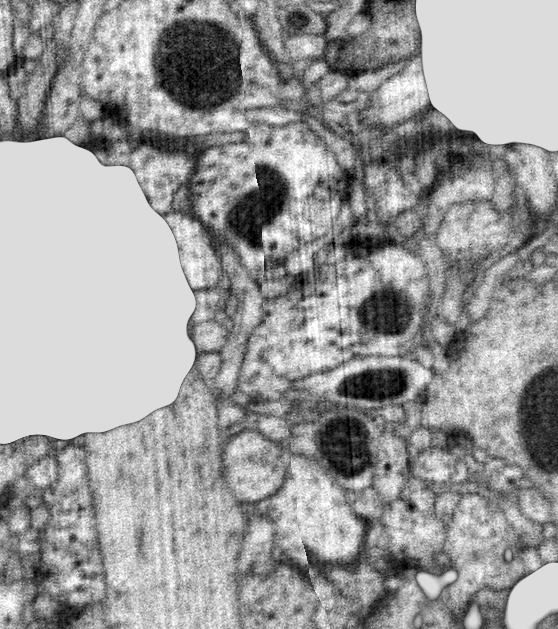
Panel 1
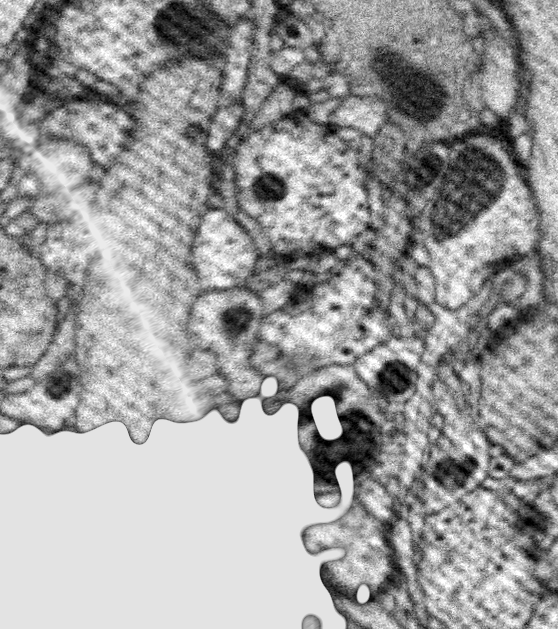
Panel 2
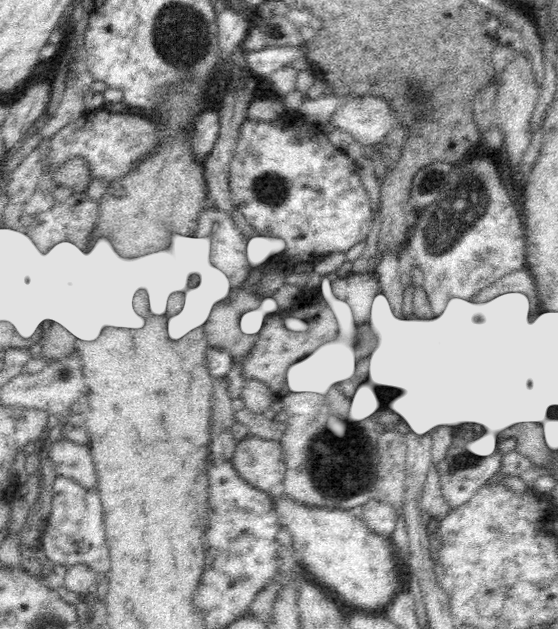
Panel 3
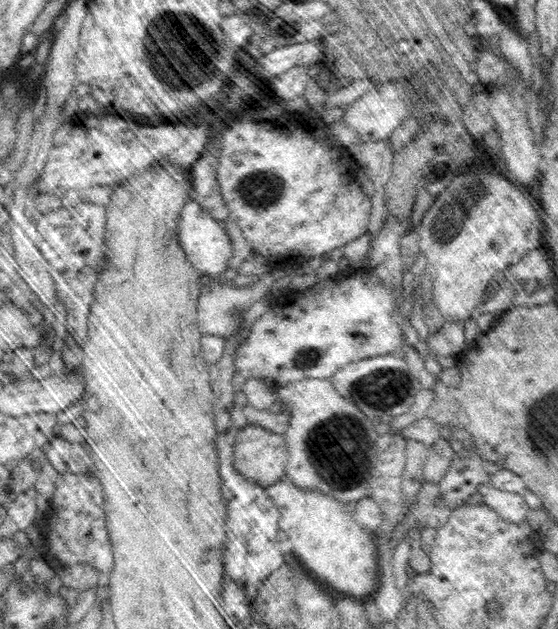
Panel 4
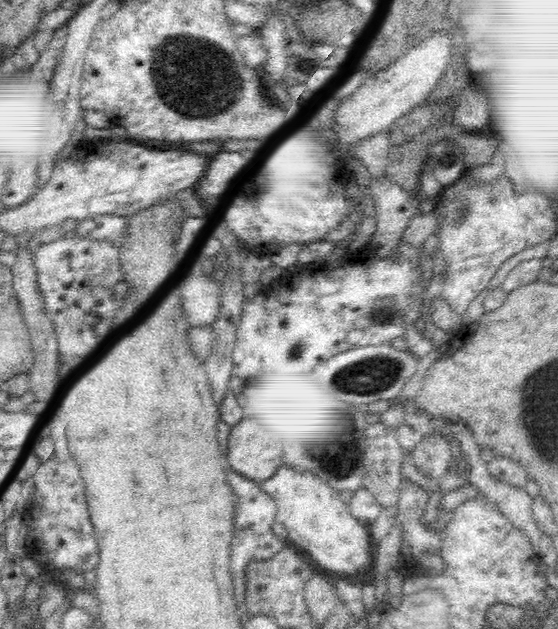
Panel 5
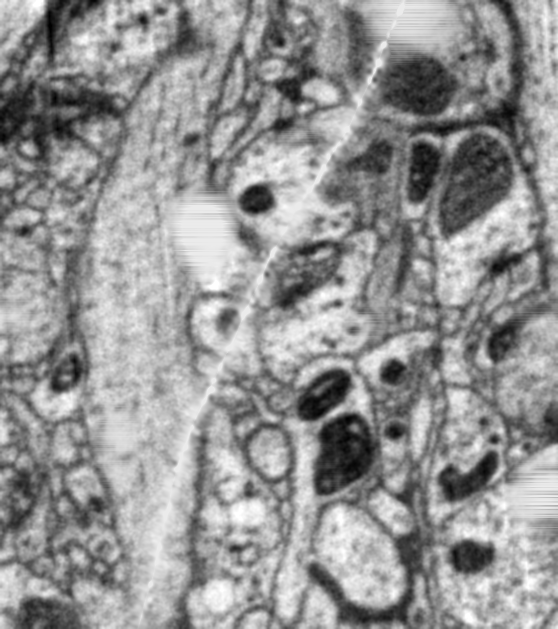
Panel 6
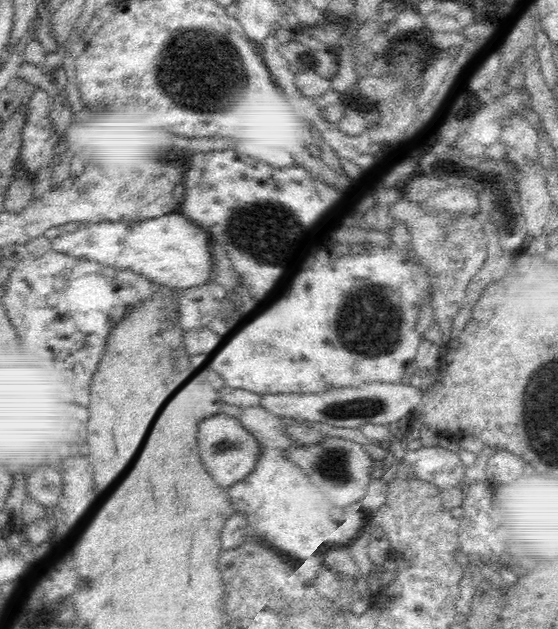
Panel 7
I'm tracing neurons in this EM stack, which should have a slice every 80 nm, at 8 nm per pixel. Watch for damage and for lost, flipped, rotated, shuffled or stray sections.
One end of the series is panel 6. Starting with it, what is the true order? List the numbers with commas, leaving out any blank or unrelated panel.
6, 2, 3, 4, 5, 1, 7

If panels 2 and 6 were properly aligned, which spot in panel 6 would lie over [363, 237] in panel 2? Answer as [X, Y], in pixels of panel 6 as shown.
[362, 237]

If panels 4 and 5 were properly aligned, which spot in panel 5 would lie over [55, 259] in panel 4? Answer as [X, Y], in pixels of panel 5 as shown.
[57, 287]

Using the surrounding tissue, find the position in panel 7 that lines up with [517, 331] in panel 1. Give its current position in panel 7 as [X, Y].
[520, 321]

